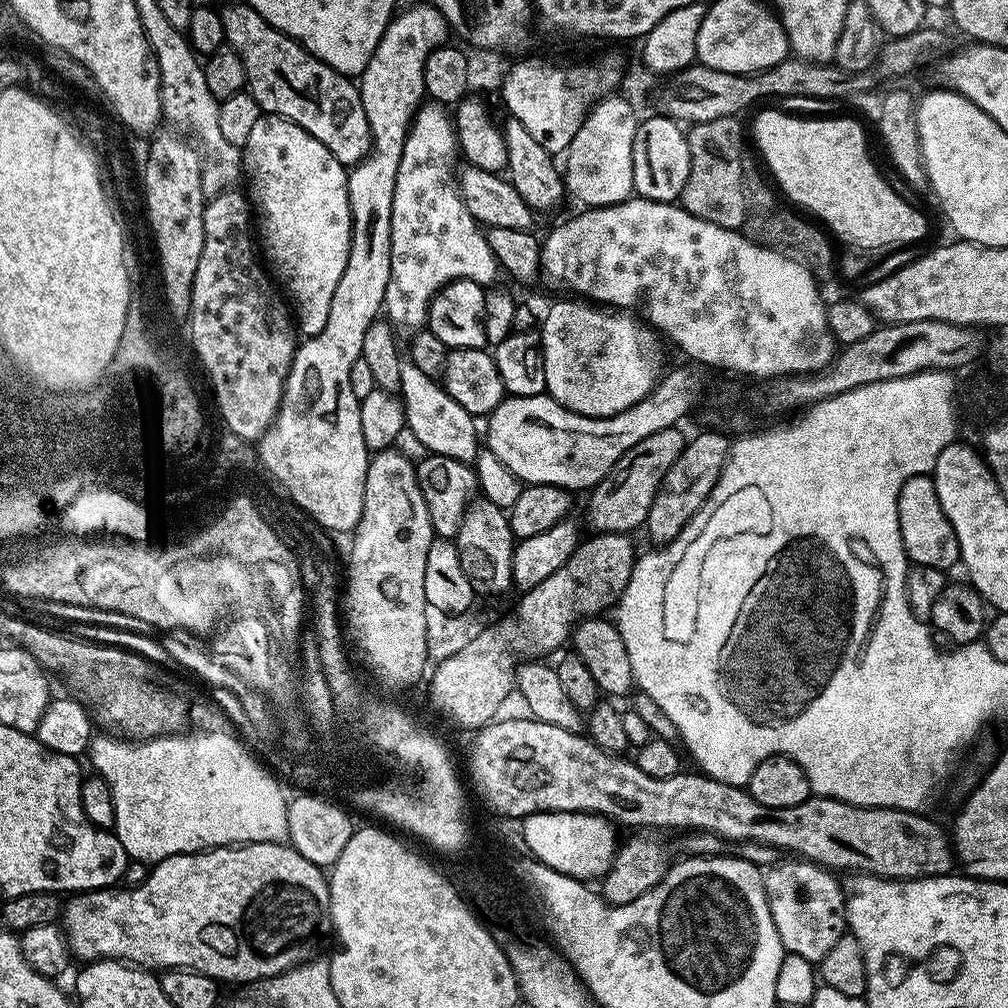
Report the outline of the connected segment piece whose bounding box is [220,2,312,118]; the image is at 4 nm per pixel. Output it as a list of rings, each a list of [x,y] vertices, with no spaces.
[[[247,2],[228,4],[220,12],[224,39],[242,58],[246,70],[247,91],[258,102],[261,113],[286,118],[288,104],[296,104],[296,94],[312,94],[312,53],[296,40],[278,31],[259,16]]]

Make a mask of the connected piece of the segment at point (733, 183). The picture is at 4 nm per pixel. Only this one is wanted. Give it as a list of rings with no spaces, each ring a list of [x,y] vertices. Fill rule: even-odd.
[[[727,116],[726,118],[714,118],[710,122],[702,122],[701,124],[691,125],[687,129],[686,135],[688,138],[688,145],[690,146],[690,178],[686,178],[686,186],[682,190],[680,199],[678,201],[680,207],[686,209],[690,214],[694,214],[698,218],[706,218],[706,222],[714,222],[723,228],[735,228],[737,230],[743,229],[744,219],[746,218],[746,198],[744,197],[744,162],[746,153],[744,153],[744,136],[746,140],[746,132],[740,129],[741,121],[735,116]]]

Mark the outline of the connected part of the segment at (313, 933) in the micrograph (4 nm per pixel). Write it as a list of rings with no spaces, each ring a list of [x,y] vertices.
[[[287,842],[181,852],[151,865],[149,872],[152,873],[133,888],[113,886],[67,897],[62,908],[62,927],[75,959],[77,956],[80,962],[119,960],[145,970],[189,968],[217,982],[259,982],[313,959],[324,939],[333,935],[325,873],[314,862],[306,862]]]

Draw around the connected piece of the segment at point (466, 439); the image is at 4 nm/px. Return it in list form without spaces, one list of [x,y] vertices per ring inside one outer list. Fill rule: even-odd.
[[[405,362],[402,366],[402,382],[398,393],[404,402],[406,426],[414,430],[418,442],[433,456],[445,456],[460,460],[466,465],[473,463],[476,451],[482,448],[482,436],[476,433],[477,417],[471,416],[444,388],[437,377],[418,370],[418,366]]]

